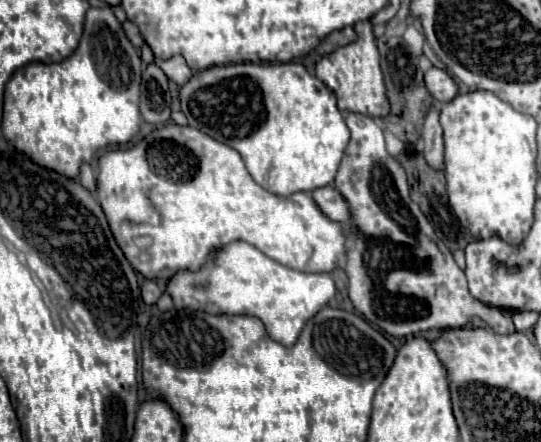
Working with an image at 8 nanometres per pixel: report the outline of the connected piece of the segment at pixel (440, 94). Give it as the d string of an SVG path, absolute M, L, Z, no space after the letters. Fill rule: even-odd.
M430 68L424 76L426 80L426 88L430 90L430 94L434 96L434 100L446 104L450 100L454 100L458 96L458 86L452 80L452 76L446 70L440 68Z

